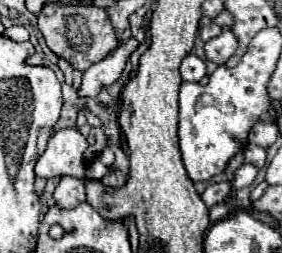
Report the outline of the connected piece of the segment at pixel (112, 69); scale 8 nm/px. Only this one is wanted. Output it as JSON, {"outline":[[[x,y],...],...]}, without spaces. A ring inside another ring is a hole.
{"outline":[[[130,37],[120,47],[116,47],[106,59],[102,59],[102,61],[94,63],[90,69],[86,69],[84,75],[82,75],[80,89],[78,89],[78,97],[94,97],[102,89],[116,83],[120,79],[120,73],[126,65],[130,53],[136,47],[138,47],[138,41],[134,37]]]}

